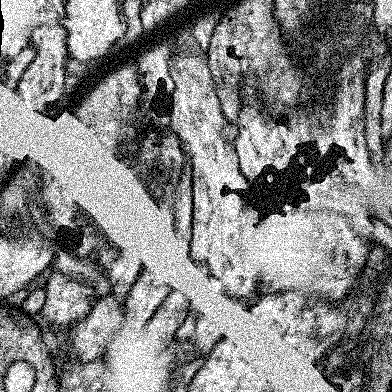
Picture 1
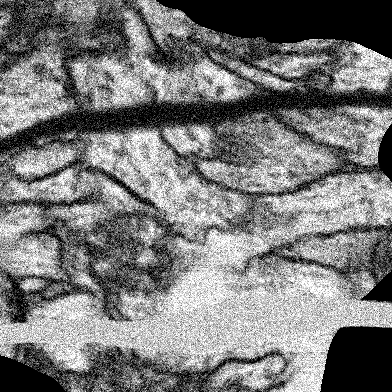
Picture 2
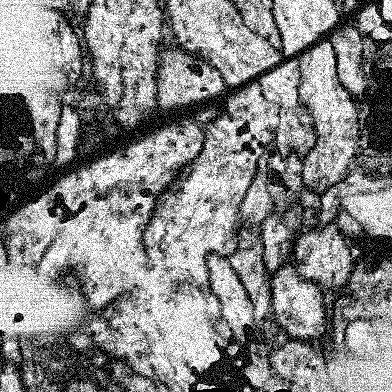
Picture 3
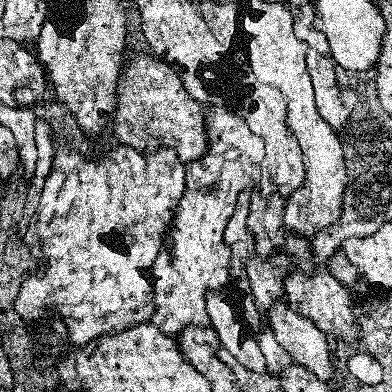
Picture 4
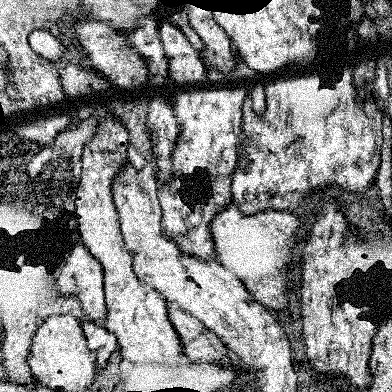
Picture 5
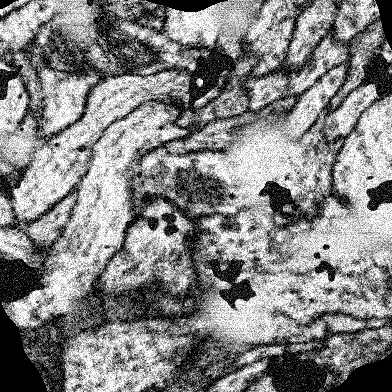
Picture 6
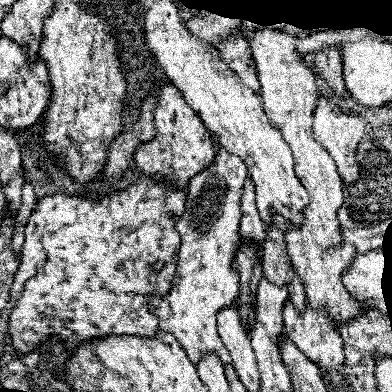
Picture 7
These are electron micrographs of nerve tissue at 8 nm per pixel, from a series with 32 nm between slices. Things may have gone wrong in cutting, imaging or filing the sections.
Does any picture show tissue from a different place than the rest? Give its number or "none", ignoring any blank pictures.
none

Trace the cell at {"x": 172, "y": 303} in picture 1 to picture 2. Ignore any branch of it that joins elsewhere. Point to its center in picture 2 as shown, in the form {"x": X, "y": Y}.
{"x": 32, "y": 163}

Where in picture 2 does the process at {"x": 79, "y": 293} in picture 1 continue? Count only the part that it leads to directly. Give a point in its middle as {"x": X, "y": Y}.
{"x": 35, "y": 256}

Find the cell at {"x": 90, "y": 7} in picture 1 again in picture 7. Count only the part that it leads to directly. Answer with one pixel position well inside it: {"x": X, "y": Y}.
{"x": 378, "y": 74}

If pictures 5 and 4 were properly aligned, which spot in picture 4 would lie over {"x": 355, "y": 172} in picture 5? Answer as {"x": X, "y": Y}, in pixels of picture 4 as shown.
{"x": 67, "y": 182}

